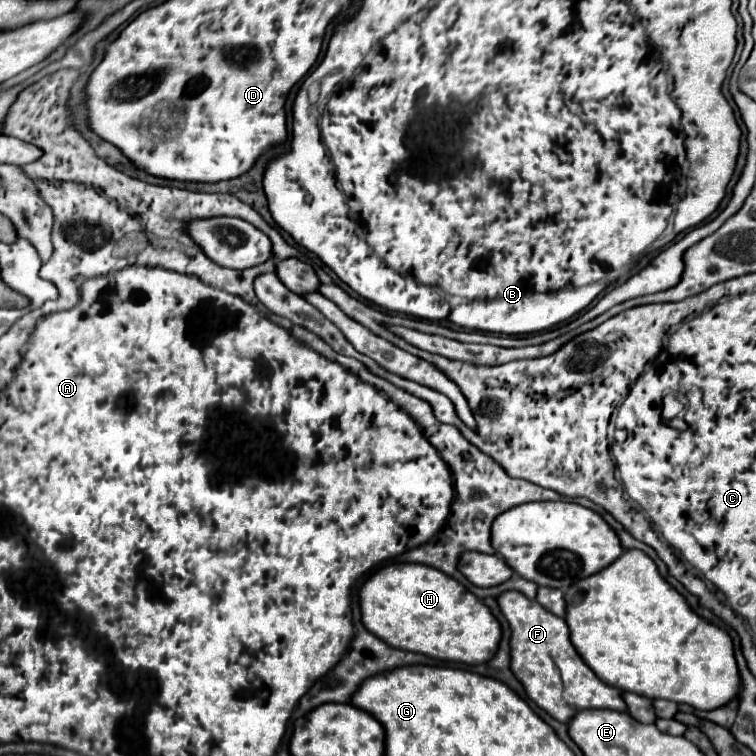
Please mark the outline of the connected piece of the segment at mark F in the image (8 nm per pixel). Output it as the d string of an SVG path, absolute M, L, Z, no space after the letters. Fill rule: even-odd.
M519 591L503 593L497 603L511 627L511 671L523 683L527 697L541 709L561 723L569 723L585 709L627 711L623 691L603 683L575 651L565 619L549 613L537 601L527 599Z

